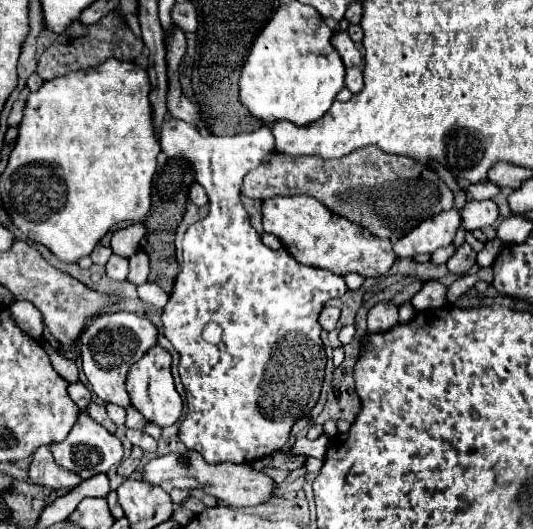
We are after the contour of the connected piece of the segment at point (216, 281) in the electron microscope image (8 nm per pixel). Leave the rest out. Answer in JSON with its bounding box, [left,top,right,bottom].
[160,118,348,462]

